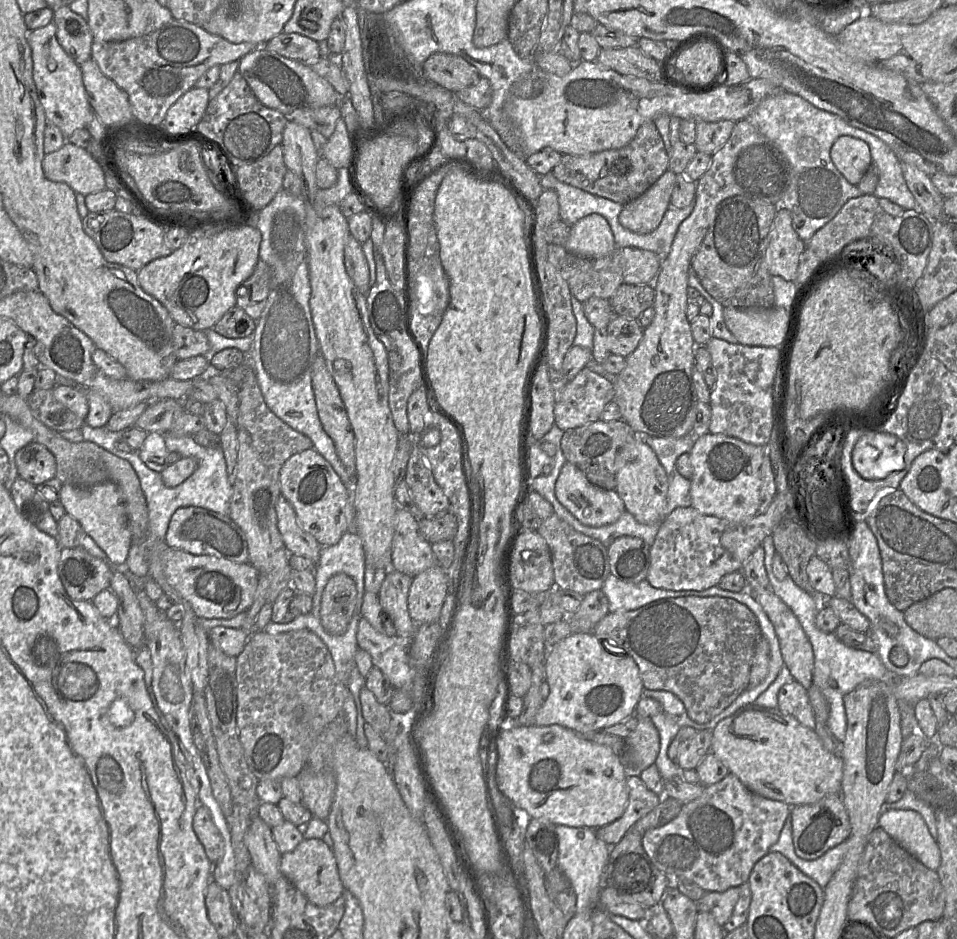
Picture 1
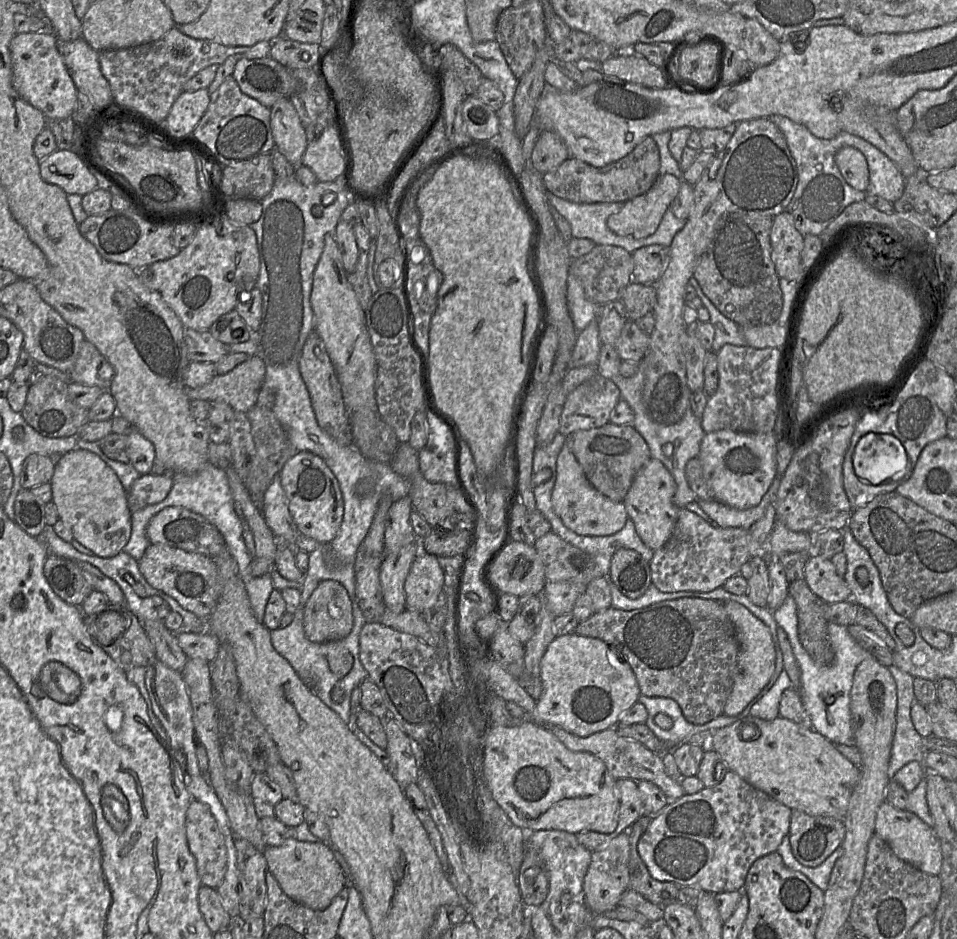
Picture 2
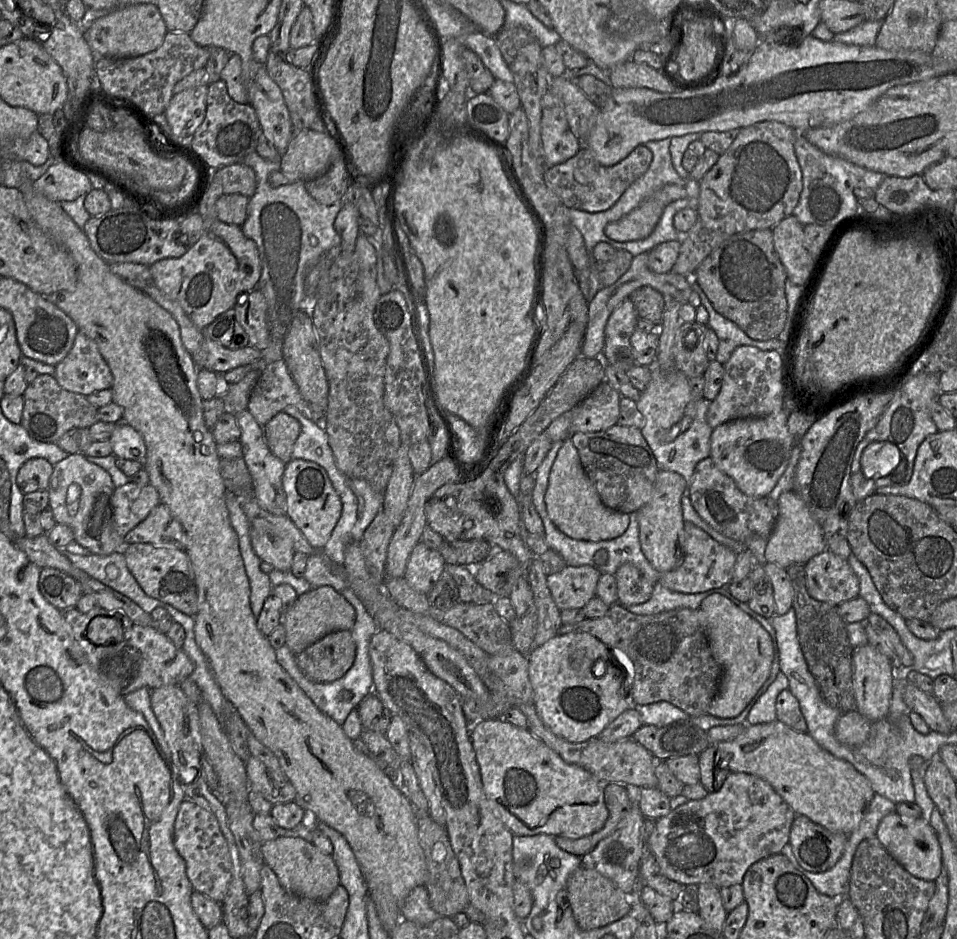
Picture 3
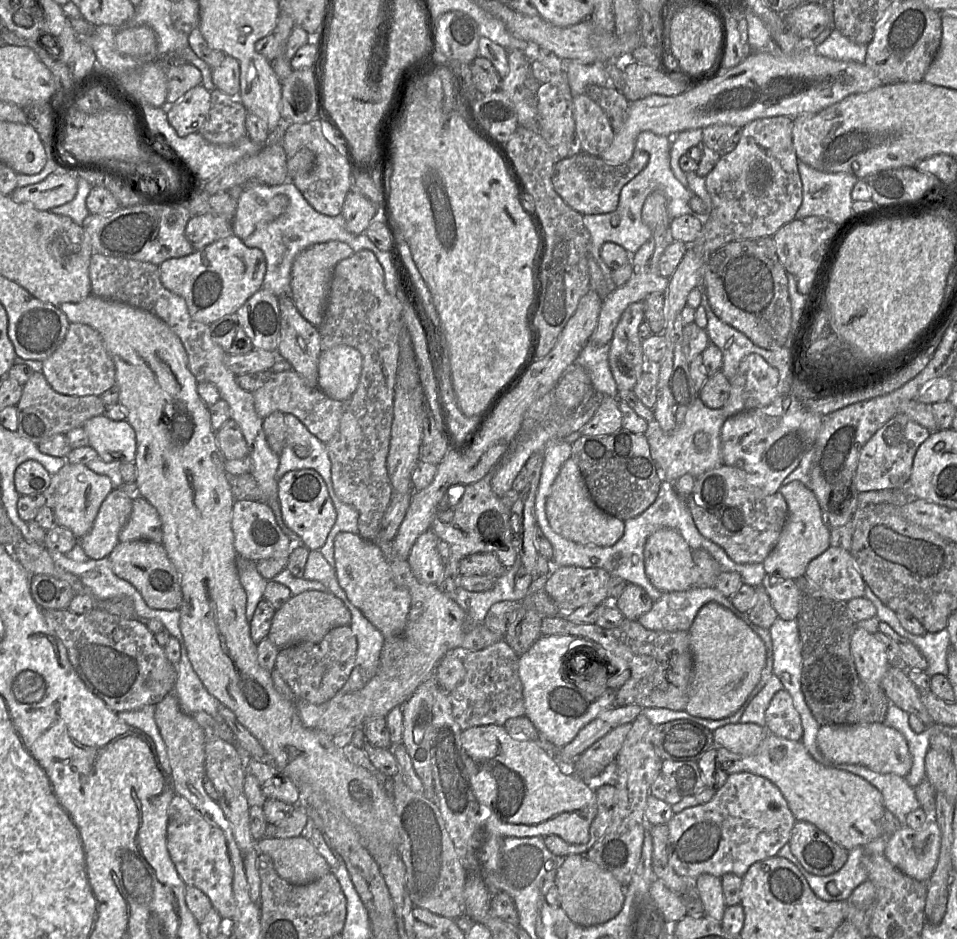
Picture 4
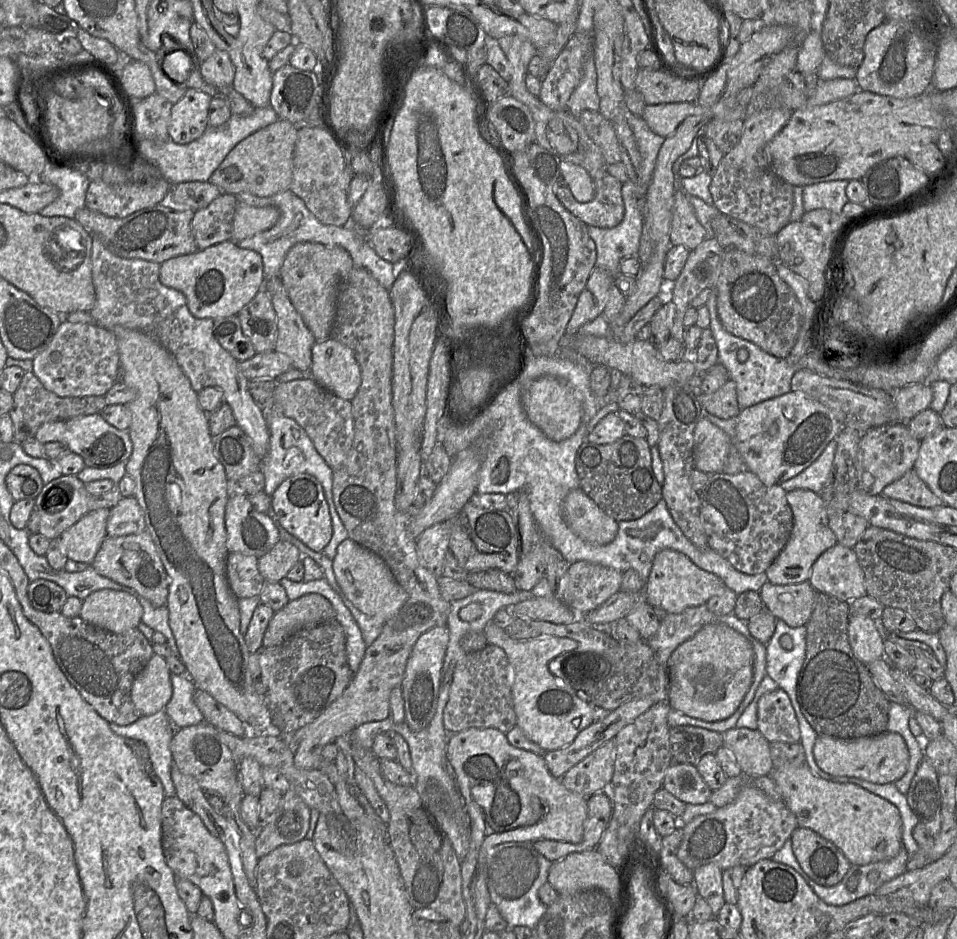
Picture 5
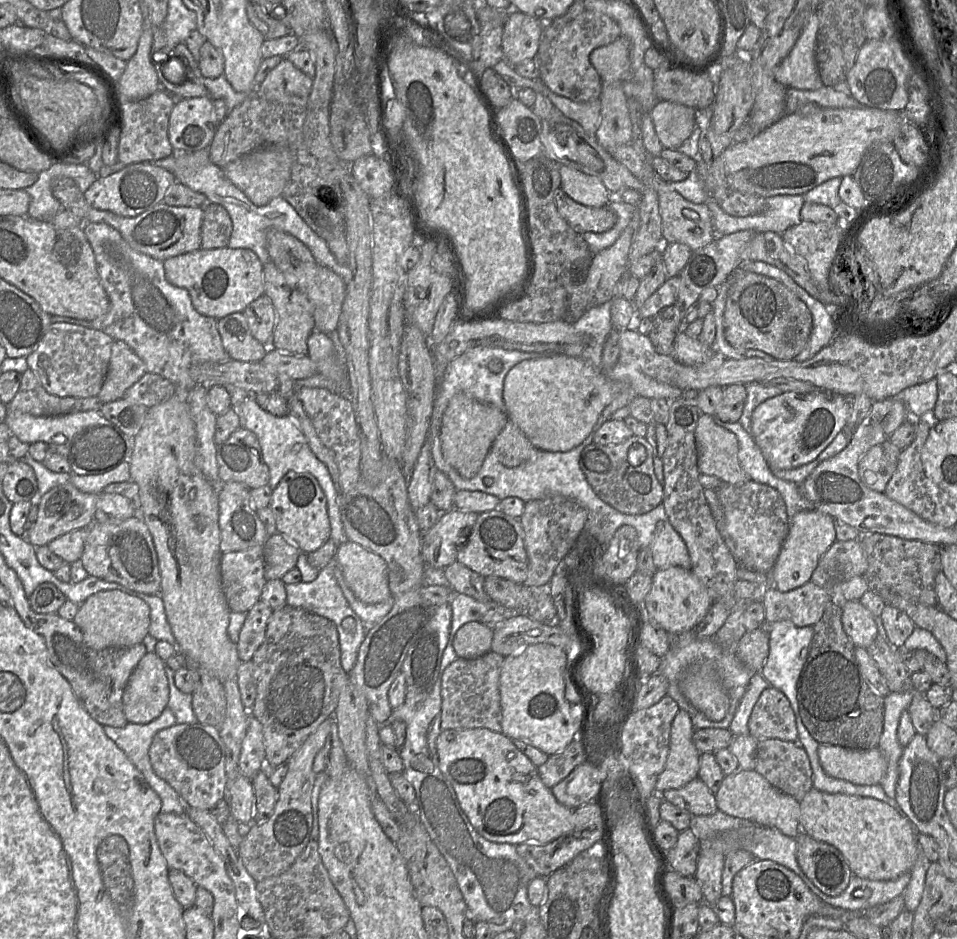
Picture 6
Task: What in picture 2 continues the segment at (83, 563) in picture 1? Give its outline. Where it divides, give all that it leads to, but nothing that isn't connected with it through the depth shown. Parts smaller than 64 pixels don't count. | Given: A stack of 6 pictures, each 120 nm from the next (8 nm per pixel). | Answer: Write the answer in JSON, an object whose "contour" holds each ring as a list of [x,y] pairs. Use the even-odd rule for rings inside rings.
{"contour":[[[49,554],[43,567],[53,591],[67,604],[80,607],[94,591],[75,561]]]}

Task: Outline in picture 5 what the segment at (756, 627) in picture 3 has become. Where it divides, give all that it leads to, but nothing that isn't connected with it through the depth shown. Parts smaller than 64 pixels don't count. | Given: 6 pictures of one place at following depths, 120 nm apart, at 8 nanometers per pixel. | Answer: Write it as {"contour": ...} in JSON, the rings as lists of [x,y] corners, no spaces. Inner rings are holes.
{"contour":[[[710,623],[679,645],[668,660],[668,703],[673,710],[707,722],[729,718],[748,692],[754,673],[749,640],[723,623]]]}

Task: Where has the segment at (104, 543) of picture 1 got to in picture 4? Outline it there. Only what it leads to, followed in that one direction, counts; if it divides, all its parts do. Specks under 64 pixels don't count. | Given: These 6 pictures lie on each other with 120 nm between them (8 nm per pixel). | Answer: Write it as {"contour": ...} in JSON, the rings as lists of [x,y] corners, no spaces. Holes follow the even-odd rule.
{"contour":[[[66,462],[56,474],[51,475],[51,482],[42,494],[46,497],[45,505],[53,511],[55,525],[68,528],[79,540],[91,530],[101,504],[112,490],[113,485],[108,476],[93,472],[87,465]]]}

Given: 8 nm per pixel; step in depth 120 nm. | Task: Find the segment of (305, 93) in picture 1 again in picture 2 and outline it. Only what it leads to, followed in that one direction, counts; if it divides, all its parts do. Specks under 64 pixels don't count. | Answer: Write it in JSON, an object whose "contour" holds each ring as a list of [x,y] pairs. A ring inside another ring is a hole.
{"contour":[[[269,56],[238,60],[232,77],[244,94],[268,108],[299,90],[299,82],[290,70]]]}

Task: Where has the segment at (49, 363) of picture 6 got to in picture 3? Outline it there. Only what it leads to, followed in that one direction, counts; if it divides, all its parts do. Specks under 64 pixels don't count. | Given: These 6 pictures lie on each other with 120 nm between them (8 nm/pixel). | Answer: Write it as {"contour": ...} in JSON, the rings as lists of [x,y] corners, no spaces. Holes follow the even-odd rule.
{"contour":[[[81,330],[78,331],[69,353],[55,365],[53,376],[63,389],[85,396],[103,389],[112,389],[113,386],[112,371],[103,358],[98,345]]]}

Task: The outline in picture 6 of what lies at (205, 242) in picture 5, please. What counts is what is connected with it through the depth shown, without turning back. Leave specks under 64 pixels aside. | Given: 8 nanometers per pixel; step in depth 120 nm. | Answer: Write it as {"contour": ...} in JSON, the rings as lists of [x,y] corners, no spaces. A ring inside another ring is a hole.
{"contour":[[[207,203],[203,208],[201,248],[228,247],[232,233],[232,220],[228,211],[222,205],[216,203]]]}

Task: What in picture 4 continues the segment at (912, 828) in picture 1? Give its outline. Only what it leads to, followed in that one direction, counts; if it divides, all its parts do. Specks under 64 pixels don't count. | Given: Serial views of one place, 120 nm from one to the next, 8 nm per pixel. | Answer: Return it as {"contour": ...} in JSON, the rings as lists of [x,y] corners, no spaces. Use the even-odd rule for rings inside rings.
{"contour":[[[928,819],[919,829],[901,826],[888,839],[884,855],[904,874],[927,882],[937,865],[940,848],[940,828],[935,819]]]}

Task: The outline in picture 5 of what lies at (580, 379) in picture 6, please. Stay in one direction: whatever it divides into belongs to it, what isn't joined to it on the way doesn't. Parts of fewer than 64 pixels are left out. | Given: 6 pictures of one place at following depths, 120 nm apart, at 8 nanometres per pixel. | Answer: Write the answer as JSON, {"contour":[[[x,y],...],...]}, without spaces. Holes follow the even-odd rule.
{"contour":[[[541,377],[525,383],[522,386],[521,403],[528,419],[553,441],[559,442],[571,437],[581,424],[580,401],[571,389],[555,378]]]}

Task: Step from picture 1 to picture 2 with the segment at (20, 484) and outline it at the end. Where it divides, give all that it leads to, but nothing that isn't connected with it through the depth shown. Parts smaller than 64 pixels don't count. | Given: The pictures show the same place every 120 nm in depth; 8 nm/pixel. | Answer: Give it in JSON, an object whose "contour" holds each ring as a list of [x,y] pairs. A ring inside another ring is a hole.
{"contour":[[[29,489],[18,493],[14,521],[30,536],[38,538],[46,528],[45,503],[39,501]]]}

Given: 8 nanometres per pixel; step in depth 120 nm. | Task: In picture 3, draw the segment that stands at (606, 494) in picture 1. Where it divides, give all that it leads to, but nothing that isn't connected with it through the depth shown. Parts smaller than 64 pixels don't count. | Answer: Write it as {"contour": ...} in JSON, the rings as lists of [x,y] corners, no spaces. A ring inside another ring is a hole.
{"contour":[[[571,437],[564,440],[552,465],[545,504],[554,525],[565,535],[577,540],[598,542],[617,538],[627,530],[630,521],[629,514],[612,510],[603,504],[581,464]]]}

